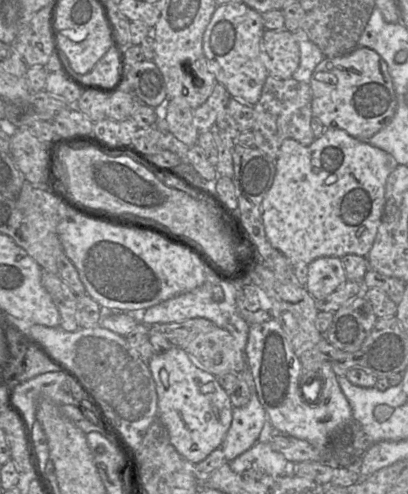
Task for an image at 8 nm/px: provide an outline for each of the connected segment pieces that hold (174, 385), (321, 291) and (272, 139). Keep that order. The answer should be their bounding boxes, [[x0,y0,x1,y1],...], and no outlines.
[[148,347,233,464],[305,258,347,300],[253,75,315,159]]

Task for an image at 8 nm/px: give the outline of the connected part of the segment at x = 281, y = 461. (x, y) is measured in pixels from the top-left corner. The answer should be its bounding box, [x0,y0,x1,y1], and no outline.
[229,441,295,476]

